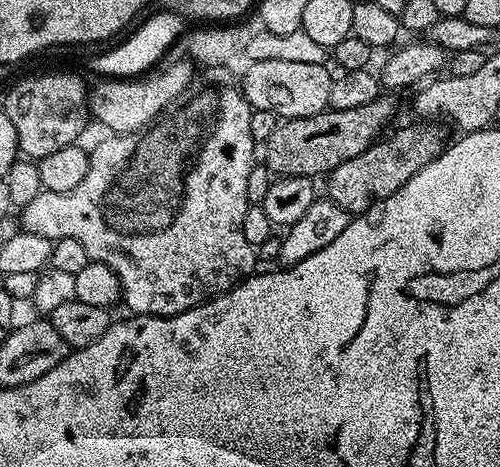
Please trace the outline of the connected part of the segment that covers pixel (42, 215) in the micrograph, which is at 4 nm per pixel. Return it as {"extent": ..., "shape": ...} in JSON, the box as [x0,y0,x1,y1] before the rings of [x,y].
{"extent":[18,66,258,316],"shape":[[[228,66],[205,67],[202,80],[193,79],[191,86],[142,131],[112,134],[107,137],[109,140],[102,141],[96,149],[93,147],[90,152],[90,170],[73,192],[54,194],[42,191],[38,194],[38,198],[34,198],[34,202],[30,202],[19,213],[18,219],[23,231],[42,234],[42,238],[50,241],[75,238],[86,249],[89,261],[110,266],[110,270],[118,274],[122,304],[123,307],[129,308],[127,310],[129,313],[137,316],[182,314],[194,306],[213,300],[215,296],[221,296],[223,292],[229,292],[232,285],[248,279],[257,271],[257,249],[250,242],[246,242],[246,234],[242,234],[242,218],[249,206],[246,186],[251,168],[258,163],[258,142],[250,134],[250,118],[254,109],[249,106],[248,100],[244,97],[244,89],[238,83],[237,77],[236,80],[232,77],[232,70]]]}

